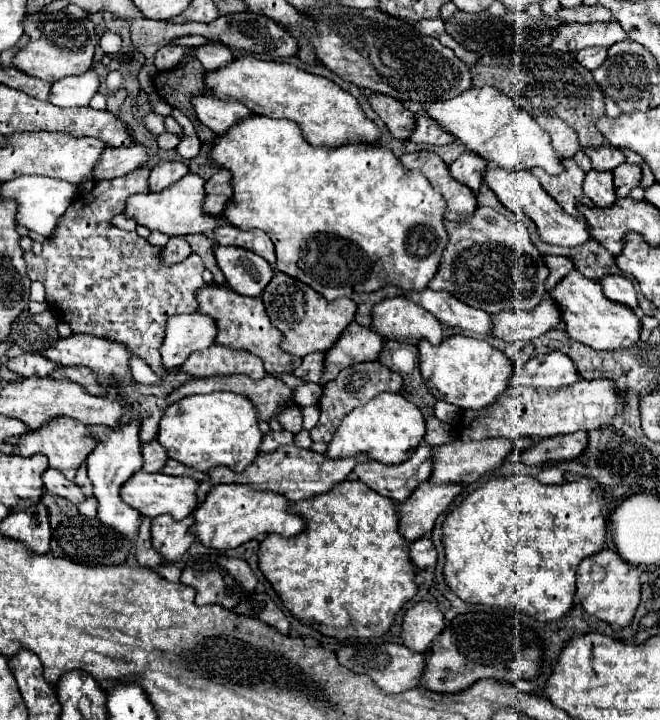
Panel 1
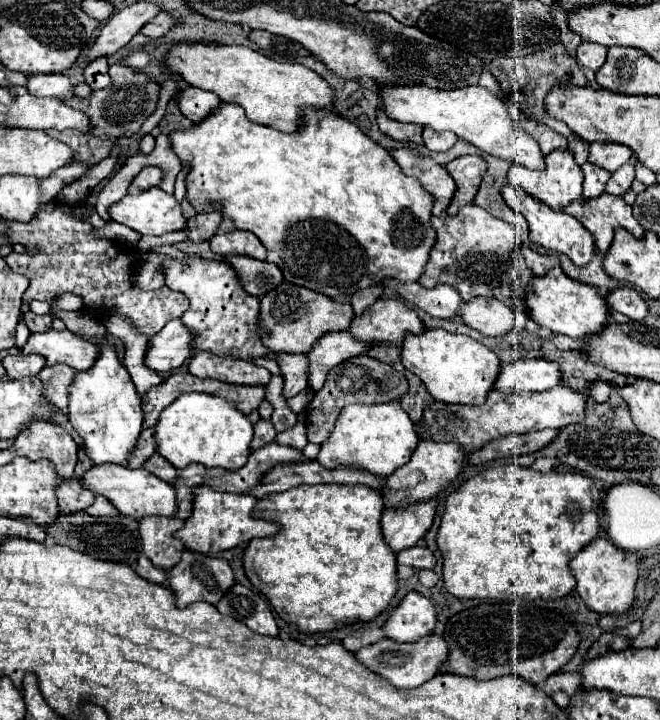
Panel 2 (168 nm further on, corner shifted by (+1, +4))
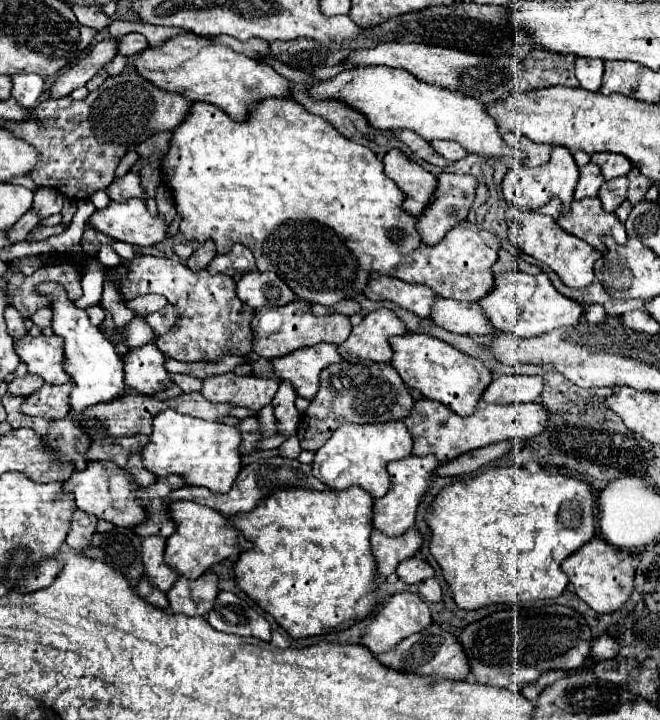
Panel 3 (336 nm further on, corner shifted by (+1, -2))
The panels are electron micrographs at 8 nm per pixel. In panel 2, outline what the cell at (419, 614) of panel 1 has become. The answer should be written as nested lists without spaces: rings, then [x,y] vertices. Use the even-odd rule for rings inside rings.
[[[409,591],[403,601],[391,611],[383,625],[387,639],[397,643],[409,643],[413,639],[425,637],[435,629],[437,613],[433,603],[417,591]]]

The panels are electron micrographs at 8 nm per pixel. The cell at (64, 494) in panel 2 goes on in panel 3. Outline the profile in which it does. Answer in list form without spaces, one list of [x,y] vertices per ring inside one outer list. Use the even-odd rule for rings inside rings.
[[[81,509],[73,511],[73,519],[71,519],[71,529],[67,533],[67,545],[75,551],[81,551],[83,547],[89,545],[91,535],[95,533],[95,525],[97,525],[97,517],[89,515]]]

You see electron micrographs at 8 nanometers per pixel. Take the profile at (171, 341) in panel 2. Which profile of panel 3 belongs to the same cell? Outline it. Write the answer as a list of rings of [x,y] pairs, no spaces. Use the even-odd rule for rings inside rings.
[[[147,343],[139,349],[131,349],[123,357],[125,363],[125,385],[141,395],[153,395],[157,391],[167,389],[171,381],[171,373],[165,369],[165,355],[155,347],[155,343]]]

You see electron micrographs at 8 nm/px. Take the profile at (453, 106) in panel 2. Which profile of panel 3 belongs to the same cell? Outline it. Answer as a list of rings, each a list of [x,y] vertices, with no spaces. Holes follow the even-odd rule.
[[[361,67],[361,69],[345,69],[337,77],[319,81],[311,89],[313,99],[341,99],[347,105],[355,107],[363,115],[367,115],[369,123],[375,129],[411,129],[419,133],[425,141],[435,139],[451,139],[461,143],[469,153],[501,159],[509,157],[513,161],[521,161],[521,153],[509,147],[499,135],[495,119],[487,113],[485,105],[473,97],[459,95],[455,91],[447,91],[441,87],[433,87],[425,81],[419,81],[411,73],[403,69],[391,67]]]

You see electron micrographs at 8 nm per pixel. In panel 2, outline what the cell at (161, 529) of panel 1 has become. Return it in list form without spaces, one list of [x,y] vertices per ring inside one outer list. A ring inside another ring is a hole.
[[[145,517],[139,525],[139,535],[143,543],[143,553],[149,561],[163,571],[173,569],[183,553],[183,543],[175,539],[175,531],[183,525],[181,519],[175,517]],[[167,547],[175,547],[175,555],[167,555]]]

